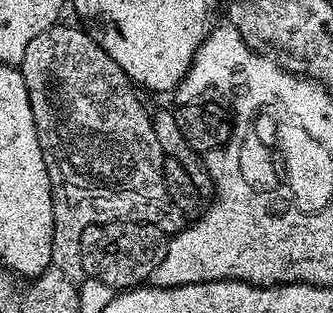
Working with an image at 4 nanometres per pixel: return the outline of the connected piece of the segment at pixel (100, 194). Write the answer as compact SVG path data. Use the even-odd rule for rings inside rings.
M56 23L41 35L25 44L25 59L18 65L18 70L25 79L25 87L29 91L29 107L33 111L33 123L37 127L37 139L41 143L41 155L45 159L45 167L51 184L51 198L53 199L53 239L51 240L51 263L60 269L73 282L83 280L85 274L79 258L79 244L85 227L94 225L108 225L114 221L142 221L144 225L156 225L161 232L174 235L184 228L185 214L183 210L175 208L171 198L167 196L167 188L163 182L163 162L165 155L161 151L161 143L157 143L157 134L153 132L151 113L139 102L136 86L125 75L125 71L91 38L90 33L82 27L74 29L71 25Z

